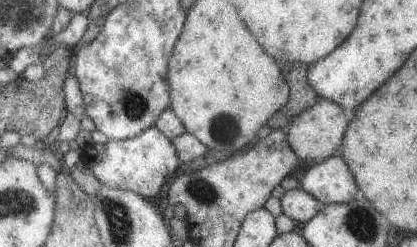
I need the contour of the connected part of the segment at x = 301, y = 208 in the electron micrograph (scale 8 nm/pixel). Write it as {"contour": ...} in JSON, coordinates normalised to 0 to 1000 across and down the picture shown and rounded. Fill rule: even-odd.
{"contour":[[[724,765],[688,769],[671,818],[679,834],[679,862],[707,907],[722,903],[724,911],[765,866],[765,850],[777,834],[775,818]]]}

